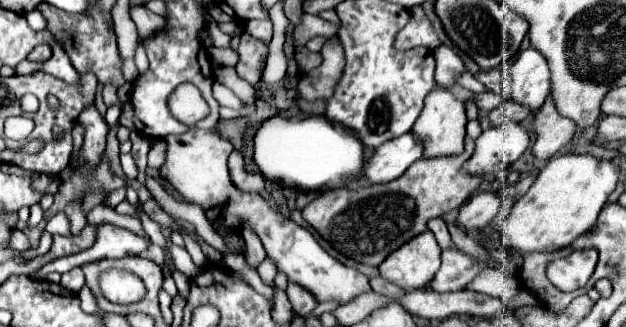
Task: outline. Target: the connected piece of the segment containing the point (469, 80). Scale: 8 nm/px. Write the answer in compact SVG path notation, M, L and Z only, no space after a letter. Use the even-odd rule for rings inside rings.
M471 73L461 75L457 81L459 81L461 87L465 87L465 89L469 89L469 91L473 91L473 93L487 93L487 91L489 91L489 89L487 89L483 83L479 83Z

